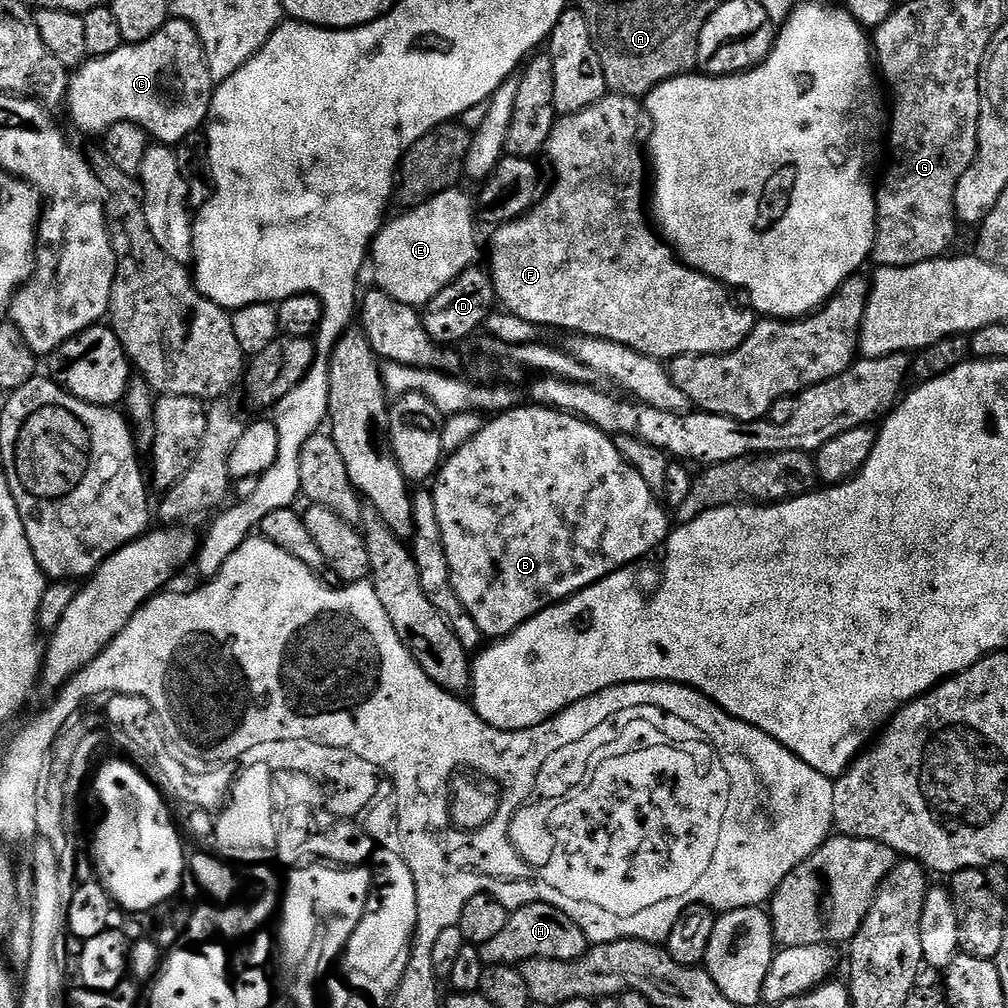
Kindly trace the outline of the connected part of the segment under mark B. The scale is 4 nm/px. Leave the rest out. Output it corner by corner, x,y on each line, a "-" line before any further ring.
535,402
529,405
529,408
517,406
508,412
493,415
489,419
492,421
489,424
487,421
480,427
478,434
474,434
470,442
455,449
441,463
430,488
434,498
434,510
438,510
438,526
442,526
442,542
446,546
446,562
450,562
452,585
458,598
462,598
462,606
466,606
470,618
478,622
478,630
486,638
509,636
511,632
518,630
518,626
522,626
530,618
549,608
551,604
567,600
568,597
581,592
583,588
605,580
610,574
651,557
648,555
655,548
657,551
670,535
669,513
661,497
652,492
650,486
646,486
642,474
638,474
638,470
634,470
634,466
630,466
626,458
622,458
613,437
600,428
595,428
581,416
571,416
568,412
560,412
557,408
545,408
543,404

